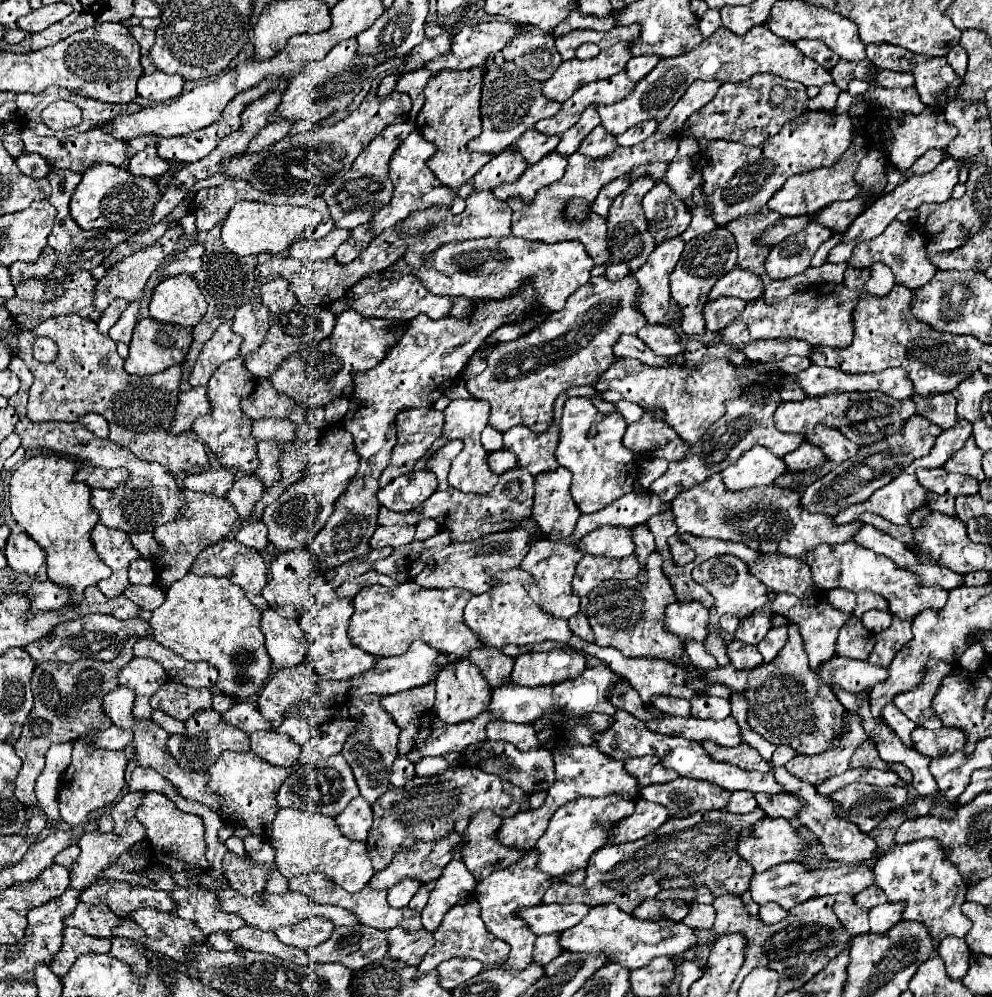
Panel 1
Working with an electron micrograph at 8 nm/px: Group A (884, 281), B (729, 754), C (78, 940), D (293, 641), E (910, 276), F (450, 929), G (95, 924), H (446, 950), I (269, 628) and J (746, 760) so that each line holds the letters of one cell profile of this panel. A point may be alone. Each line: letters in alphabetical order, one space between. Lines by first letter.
A
B J
C
D I
E
F H
G

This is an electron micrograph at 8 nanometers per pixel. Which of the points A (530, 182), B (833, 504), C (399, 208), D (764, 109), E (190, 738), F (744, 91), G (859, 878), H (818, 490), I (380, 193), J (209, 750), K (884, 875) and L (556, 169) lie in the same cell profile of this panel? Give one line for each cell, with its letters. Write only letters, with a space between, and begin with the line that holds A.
A L
B H
C
D F
E J
G
I
K

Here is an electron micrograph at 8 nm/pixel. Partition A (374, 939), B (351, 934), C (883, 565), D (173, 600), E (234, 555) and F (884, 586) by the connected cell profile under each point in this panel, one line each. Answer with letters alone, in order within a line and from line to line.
A B
C F
D
E

